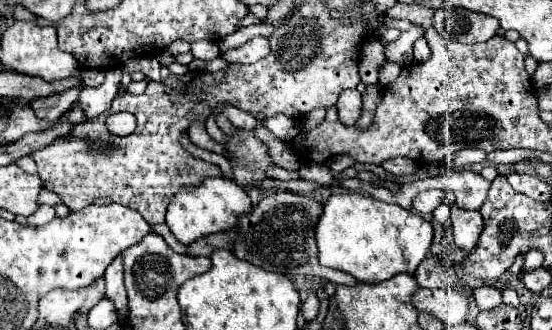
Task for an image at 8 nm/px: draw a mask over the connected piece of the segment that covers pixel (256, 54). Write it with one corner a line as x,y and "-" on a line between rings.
253,38
247,44
239,46
239,48
231,48
225,54
221,54
221,58
225,58
227,62
257,62
259,58
265,58
269,54
269,40
267,38

